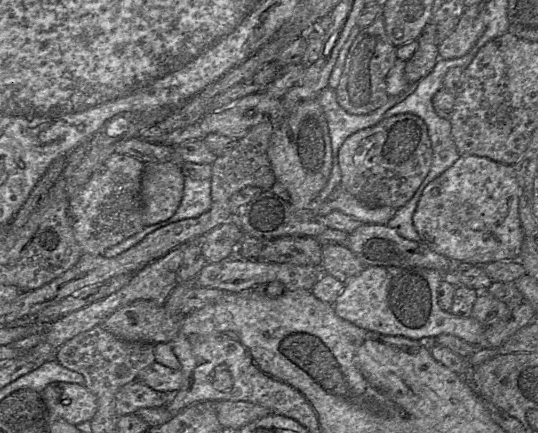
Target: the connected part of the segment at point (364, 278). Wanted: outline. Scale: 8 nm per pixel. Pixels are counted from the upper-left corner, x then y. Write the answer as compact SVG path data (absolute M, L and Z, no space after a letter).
M368 266L344 284L333 307L335 313L340 318L347 320L360 328L379 334L404 336L412 340L425 341L426 343L432 342L433 339L441 334L449 334L476 347L480 347L481 338L486 327L472 317L457 317L452 314L451 311L443 310L439 305L438 288L447 275L448 274L444 274L437 270L424 268Z

